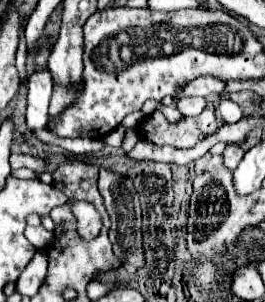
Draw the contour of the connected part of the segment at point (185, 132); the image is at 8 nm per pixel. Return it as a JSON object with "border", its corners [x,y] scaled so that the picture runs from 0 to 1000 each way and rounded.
{"border":[[[774,354],[743,387],[691,387],[645,414],[604,368],[585,368],[525,407],[525,447],[585,480],[645,480],[668,493],[736,487],[774,454],[826,427],[804,354]]]}

